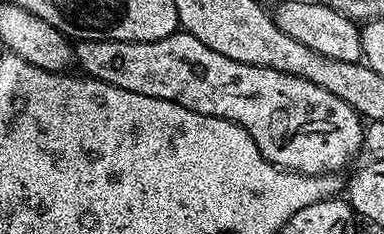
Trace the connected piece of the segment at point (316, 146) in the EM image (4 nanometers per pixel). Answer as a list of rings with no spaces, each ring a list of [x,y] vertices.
[[[184,32],[154,42],[77,42],[75,62],[78,67],[81,65],[85,69],[82,71],[88,77],[111,84],[115,88],[127,88],[127,92],[171,100],[191,112],[236,122],[248,132],[251,140],[255,140],[265,159],[283,170],[293,170],[297,174],[337,174],[363,150],[365,126],[361,115],[351,108],[351,104],[327,92],[327,88],[319,88],[319,84],[311,84],[294,74],[284,74],[271,68],[243,64],[239,60],[219,56],[219,52],[207,48],[203,40],[195,40],[195,36]]]

